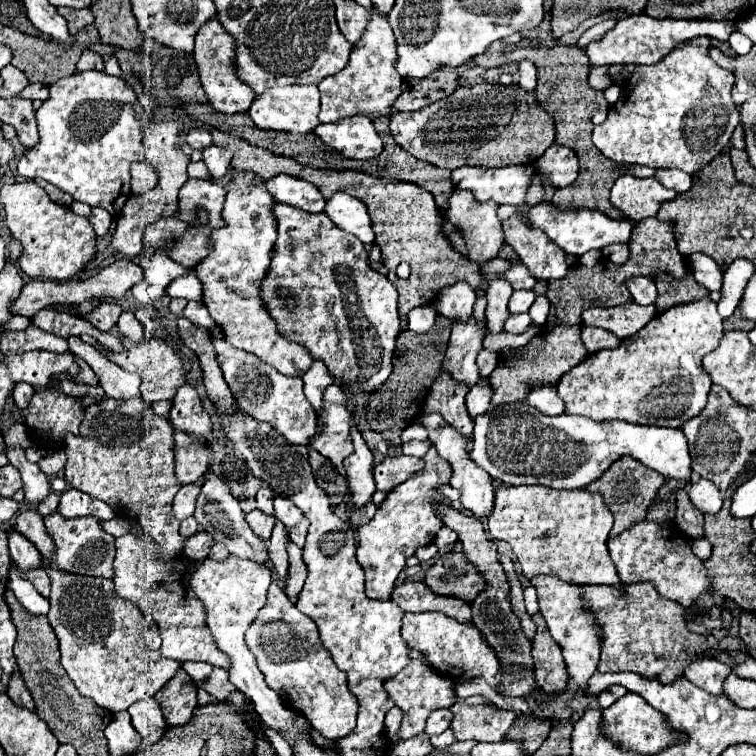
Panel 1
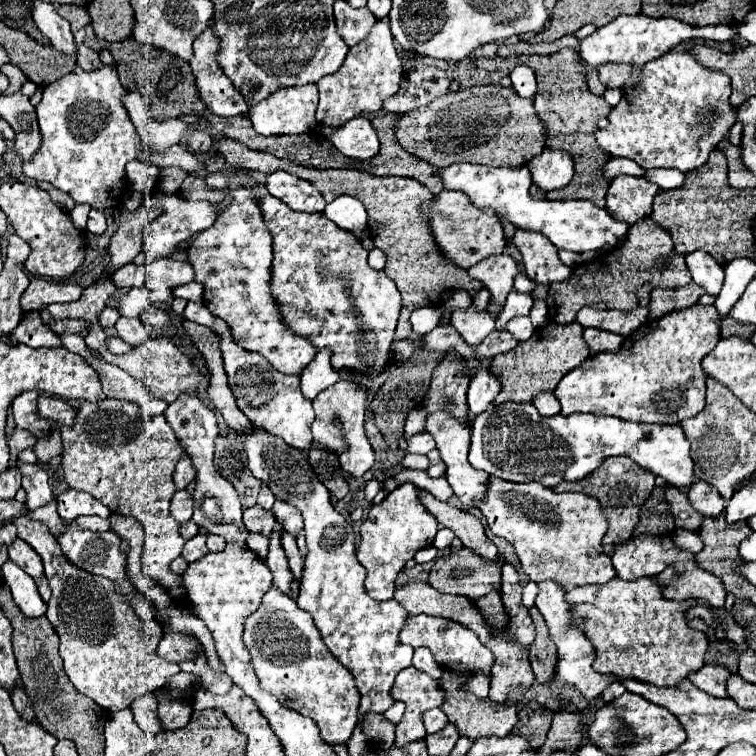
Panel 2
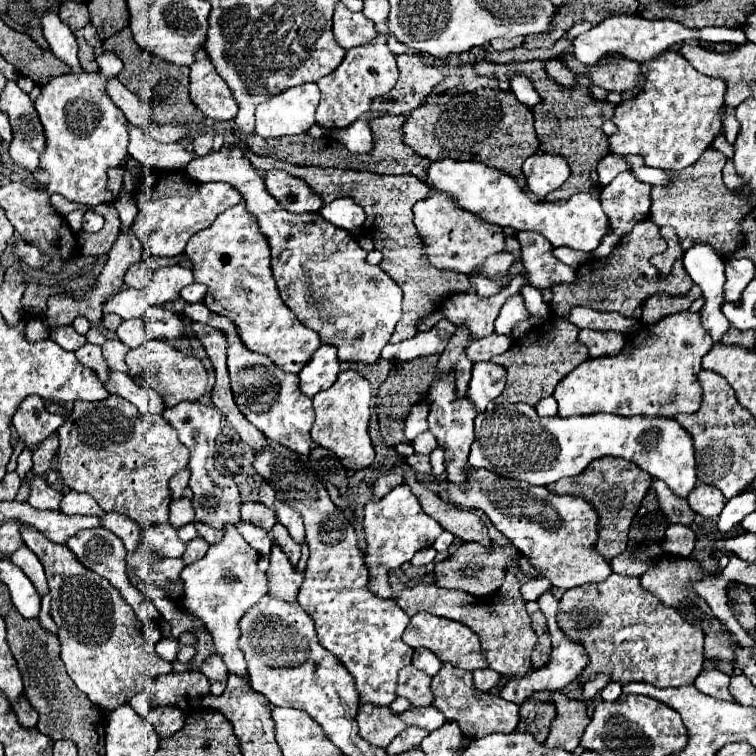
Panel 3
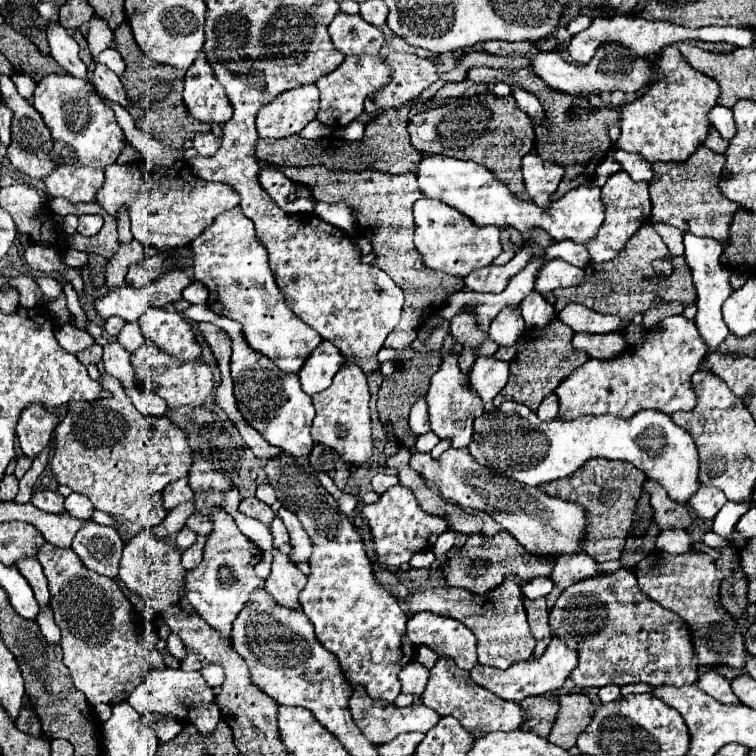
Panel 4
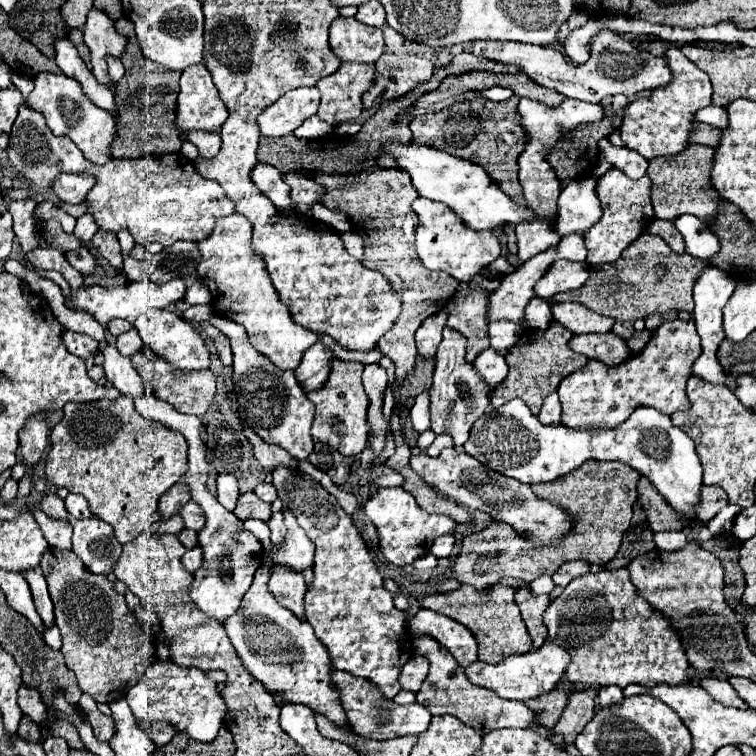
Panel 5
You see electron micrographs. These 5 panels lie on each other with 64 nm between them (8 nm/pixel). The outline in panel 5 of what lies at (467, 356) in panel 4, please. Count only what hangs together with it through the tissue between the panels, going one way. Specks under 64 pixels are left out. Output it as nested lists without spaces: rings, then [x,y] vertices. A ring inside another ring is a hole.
[[[468,286],[450,298],[452,310],[448,312],[448,328],[458,330],[468,338],[468,362],[490,346],[488,298],[490,292],[478,286]]]

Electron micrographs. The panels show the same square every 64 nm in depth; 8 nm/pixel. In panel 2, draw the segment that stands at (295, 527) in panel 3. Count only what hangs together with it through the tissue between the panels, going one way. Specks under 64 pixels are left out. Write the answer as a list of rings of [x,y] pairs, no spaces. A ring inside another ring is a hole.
[[[276,500],[272,512],[274,512],[278,524],[280,524],[286,532],[290,532],[292,536],[296,536],[296,534],[302,530],[302,514],[300,514],[300,510],[296,510],[294,506],[290,506],[290,504],[282,502],[282,500]]]

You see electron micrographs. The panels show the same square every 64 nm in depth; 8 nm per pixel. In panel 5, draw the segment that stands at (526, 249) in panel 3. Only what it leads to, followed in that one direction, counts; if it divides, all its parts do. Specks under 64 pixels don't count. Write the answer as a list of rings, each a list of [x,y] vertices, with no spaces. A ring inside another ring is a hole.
[[[558,260],[548,272],[538,280],[534,292],[538,298],[550,300],[558,292],[568,292],[580,288],[588,280],[588,264],[586,262],[568,262]]]

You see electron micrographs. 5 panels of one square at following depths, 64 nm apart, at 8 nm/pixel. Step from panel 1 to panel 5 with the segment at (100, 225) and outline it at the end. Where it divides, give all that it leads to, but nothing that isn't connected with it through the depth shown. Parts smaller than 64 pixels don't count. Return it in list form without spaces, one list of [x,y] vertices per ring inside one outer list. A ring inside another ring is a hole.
[[[84,214],[84,216],[78,218],[78,224],[76,224],[76,228],[74,228],[74,236],[76,236],[78,240],[82,240],[84,244],[88,244],[88,242],[92,240],[92,236],[94,236],[96,230],[98,230],[98,226],[96,226],[94,218],[92,218],[90,214]]]

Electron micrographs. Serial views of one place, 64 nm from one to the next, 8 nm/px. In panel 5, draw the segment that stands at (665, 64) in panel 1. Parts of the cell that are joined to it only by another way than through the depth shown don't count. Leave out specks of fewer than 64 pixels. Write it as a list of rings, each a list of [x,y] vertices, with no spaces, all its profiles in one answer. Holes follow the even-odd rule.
[[[672,46],[666,50],[668,66],[674,74],[672,82],[664,88],[652,90],[648,98],[638,98],[630,102],[624,110],[620,136],[624,144],[630,150],[636,150],[646,160],[652,160],[656,156],[672,156],[678,154],[688,146],[688,134],[692,130],[692,116],[698,108],[704,108],[710,104],[712,96],[712,84],[708,74],[704,74],[696,64],[692,64],[678,46]]]

